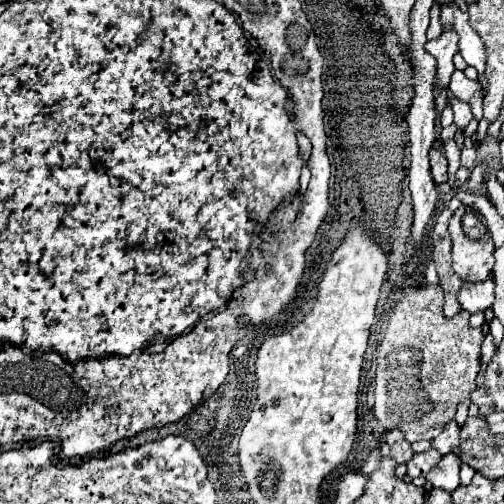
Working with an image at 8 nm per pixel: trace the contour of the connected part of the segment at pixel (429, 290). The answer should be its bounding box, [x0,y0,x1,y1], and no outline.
[374,284,482,442]

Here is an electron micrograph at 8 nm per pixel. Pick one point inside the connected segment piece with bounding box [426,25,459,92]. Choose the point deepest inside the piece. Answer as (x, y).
(443, 49)

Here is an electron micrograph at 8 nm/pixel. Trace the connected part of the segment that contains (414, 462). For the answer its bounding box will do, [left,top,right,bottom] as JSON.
[408,448,442,478]

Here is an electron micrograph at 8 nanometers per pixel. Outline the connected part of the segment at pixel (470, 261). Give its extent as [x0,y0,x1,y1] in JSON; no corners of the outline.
[448,204,494,280]

